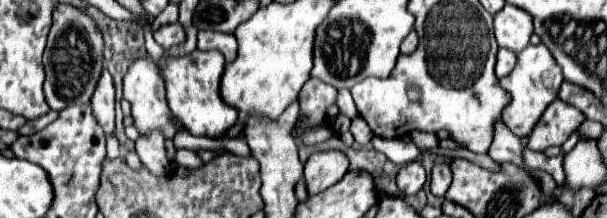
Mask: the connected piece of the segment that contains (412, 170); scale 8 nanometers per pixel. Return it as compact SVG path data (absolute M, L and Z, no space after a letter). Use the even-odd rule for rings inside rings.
M421 162L405 164L397 174L397 186L403 194L417 194L425 184L425 168Z

